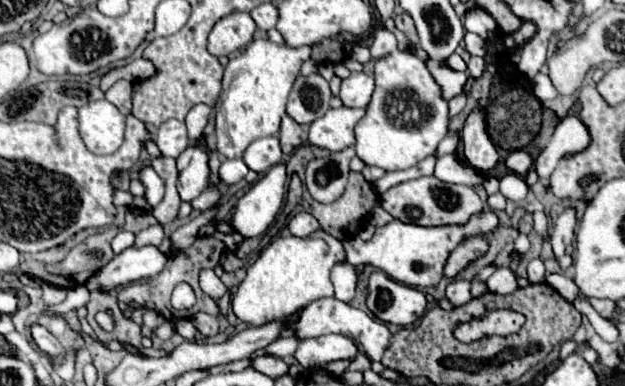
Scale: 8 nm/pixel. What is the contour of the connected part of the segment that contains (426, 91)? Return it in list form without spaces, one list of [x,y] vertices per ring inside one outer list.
[[[392,52],[376,60],[374,80],[376,80],[376,90],[372,94],[370,104],[366,106],[366,116],[358,122],[356,128],[356,146],[354,146],[356,156],[368,166],[378,166],[388,172],[412,168],[426,156],[434,156],[436,146],[440,144],[440,140],[446,136],[448,130],[448,102],[442,100],[438,92],[438,84],[430,80],[430,72],[426,70],[426,64],[414,54]]]

